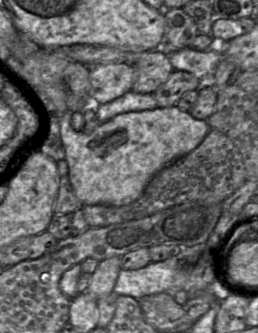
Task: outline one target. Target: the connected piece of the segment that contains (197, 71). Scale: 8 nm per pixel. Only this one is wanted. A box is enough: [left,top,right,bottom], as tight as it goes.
[167,38,224,87]

